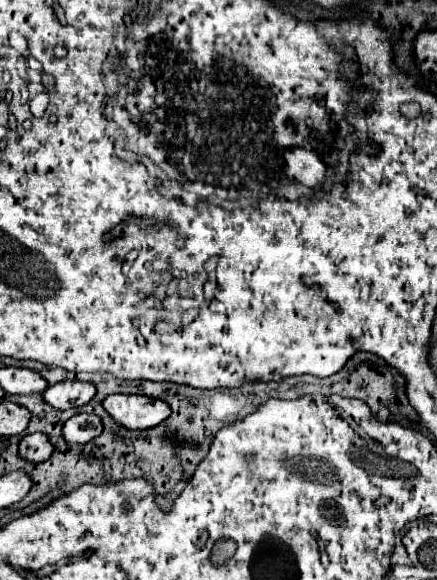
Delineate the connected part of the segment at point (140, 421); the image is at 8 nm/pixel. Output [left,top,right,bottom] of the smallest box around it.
[104,394,170,430]

